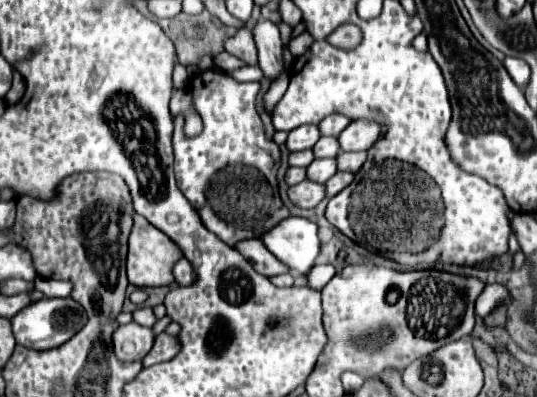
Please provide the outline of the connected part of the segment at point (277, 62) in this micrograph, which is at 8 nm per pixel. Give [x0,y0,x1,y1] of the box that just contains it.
[252,20,286,82]

